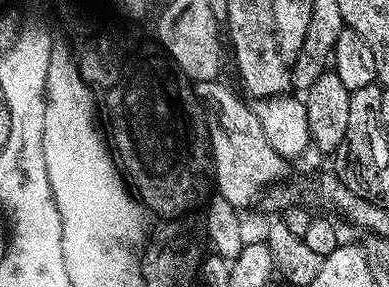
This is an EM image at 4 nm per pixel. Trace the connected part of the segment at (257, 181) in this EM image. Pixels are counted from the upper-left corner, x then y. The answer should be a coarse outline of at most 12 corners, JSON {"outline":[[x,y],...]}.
{"outline":[[201,80],[218,195],[244,210],[288,179],[256,109]]}

